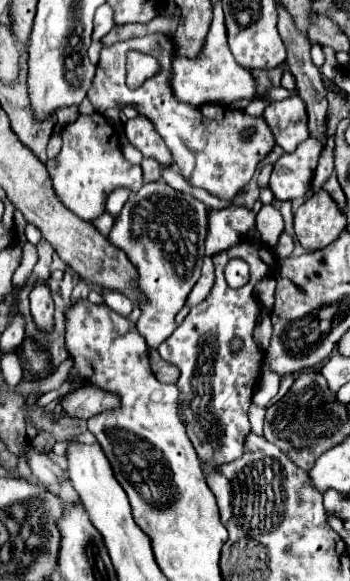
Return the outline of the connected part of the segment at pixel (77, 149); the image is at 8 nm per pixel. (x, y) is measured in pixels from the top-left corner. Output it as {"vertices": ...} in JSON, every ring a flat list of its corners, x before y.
{"vertices":[[100,113,80,115,76,123,70,123,62,129,62,149,58,157,46,161,46,169,52,179,56,197,80,219,94,221,104,213,106,197,116,189,128,189,136,193,142,187,142,169,132,165,120,151,118,133]]}

